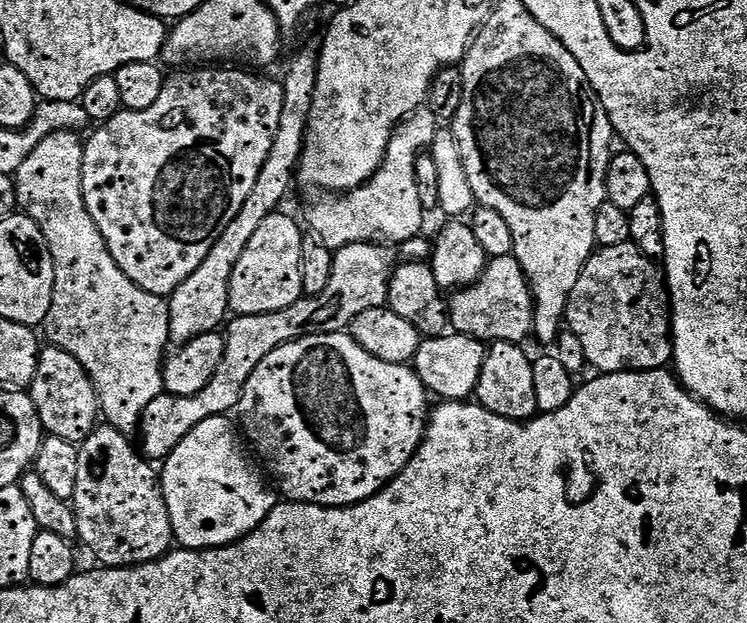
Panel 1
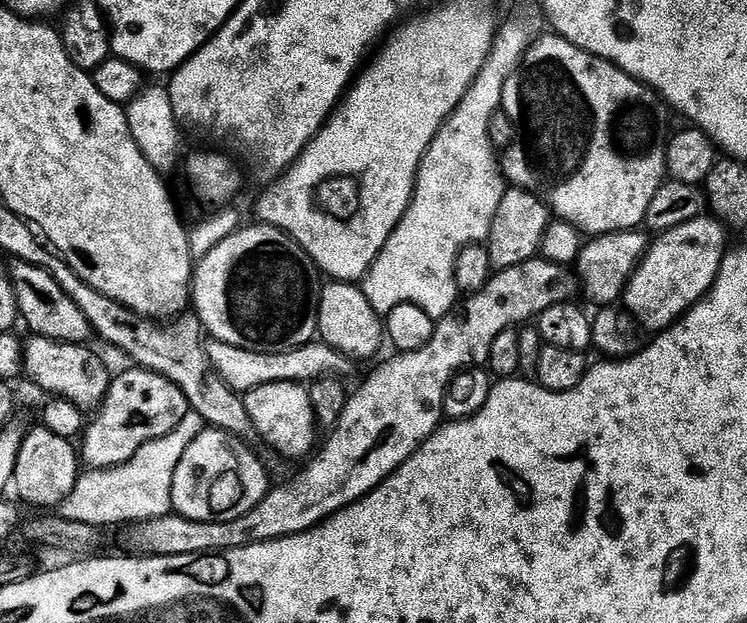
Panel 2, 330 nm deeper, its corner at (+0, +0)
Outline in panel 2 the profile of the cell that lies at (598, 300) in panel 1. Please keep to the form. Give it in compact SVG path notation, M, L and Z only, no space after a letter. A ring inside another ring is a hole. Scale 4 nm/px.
M701 214L682 226L674 226L674 230L659 233L649 243L648 251L644 253L644 258L637 266L636 273L624 287L622 297L623 307L641 329L649 328L652 334L663 332L665 328L672 327L680 317L685 316L699 300L703 300L712 291L712 283L716 280L716 275L720 273L720 267L726 255L724 243L728 240L727 235L729 236L729 233L725 225L719 220L711 215Z

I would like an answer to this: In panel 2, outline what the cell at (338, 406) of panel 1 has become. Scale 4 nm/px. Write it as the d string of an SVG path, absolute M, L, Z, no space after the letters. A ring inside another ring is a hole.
M270 382L266 386L250 390L243 399L255 428L255 435L259 439L264 439L274 451L281 452L284 456L305 455L304 457L313 451L317 443L318 423L313 412L309 389L303 383Z

